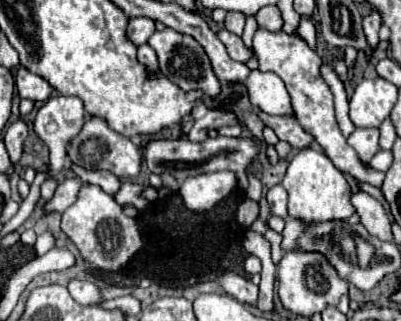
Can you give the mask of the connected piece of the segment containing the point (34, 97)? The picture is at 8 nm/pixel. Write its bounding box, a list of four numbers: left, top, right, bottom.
[16,68,52,102]

